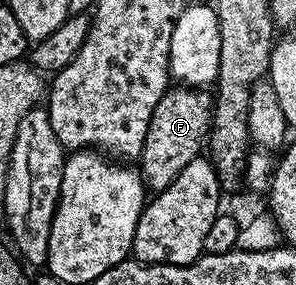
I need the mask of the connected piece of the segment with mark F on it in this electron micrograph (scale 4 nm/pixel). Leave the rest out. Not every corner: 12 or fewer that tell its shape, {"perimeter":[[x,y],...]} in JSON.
{"perimeter":[[170,87],[147,127],[139,172],[165,189],[202,156],[215,104]]}

